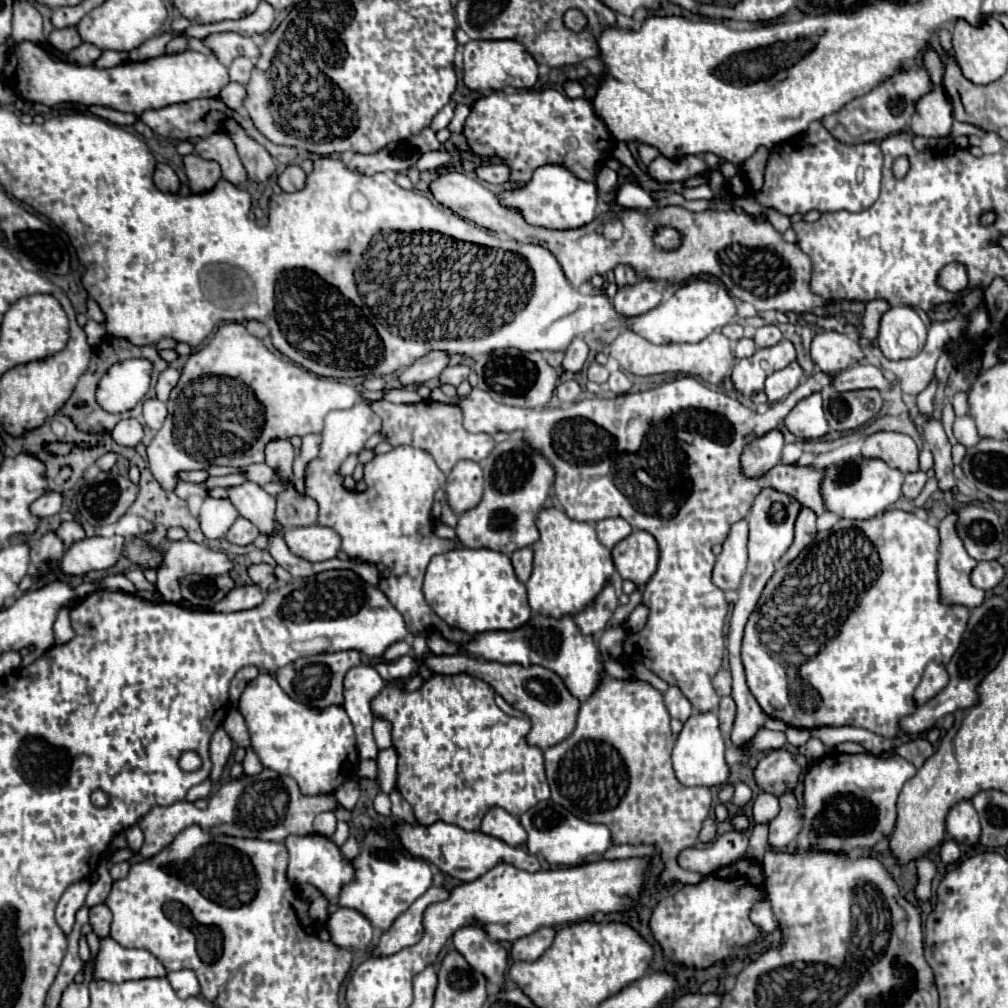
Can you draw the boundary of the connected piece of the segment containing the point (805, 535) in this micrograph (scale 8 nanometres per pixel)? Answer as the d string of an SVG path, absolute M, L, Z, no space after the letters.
M804 507L804 509L800 511L798 519L796 519L794 545L786 551L786 555L782 557L782 563L786 565L786 563L794 561L794 559L800 555L800 551L802 551L806 545L810 545L810 543L812 543L814 535L816 535L816 515L814 515L810 509L806 509L806 507Z

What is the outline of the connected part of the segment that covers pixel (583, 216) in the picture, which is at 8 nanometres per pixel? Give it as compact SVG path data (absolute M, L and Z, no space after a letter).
M558 165L538 167L538 171L534 171L534 177L524 187L502 191L498 193L498 199L504 207L520 211L526 223L546 229L560 229L560 231L578 229L594 221L596 203L598 203L594 183L580 181L574 175L570 175L566 167L558 167Z

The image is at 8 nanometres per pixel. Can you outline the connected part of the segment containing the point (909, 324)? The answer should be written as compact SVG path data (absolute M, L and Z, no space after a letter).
M892 307L880 321L878 347L886 359L916 357L926 343L926 325L912 307Z

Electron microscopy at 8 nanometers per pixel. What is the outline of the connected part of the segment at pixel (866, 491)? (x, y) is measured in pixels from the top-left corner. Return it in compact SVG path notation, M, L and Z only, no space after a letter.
M860 455L842 465L832 465L826 469L826 479L822 483L822 495L826 499L828 511L846 519L872 519L886 511L902 497L904 473L890 469L880 459L862 459Z

